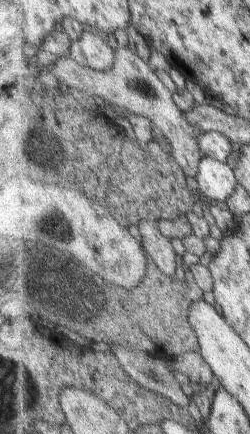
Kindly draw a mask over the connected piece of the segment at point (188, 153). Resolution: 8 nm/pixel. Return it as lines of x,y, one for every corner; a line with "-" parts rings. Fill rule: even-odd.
118,48
117,63
112,70
97,71
77,64
71,57
60,57
52,67
51,81
65,82
68,87
77,88
92,96
99,96
107,105
116,104
121,110
148,118
168,140
172,158
177,160
186,176
195,177
199,173
199,164
204,154
199,147
198,138
202,134
199,128
192,126
185,112
174,104
172,92
158,78
155,69
144,62
132,48

